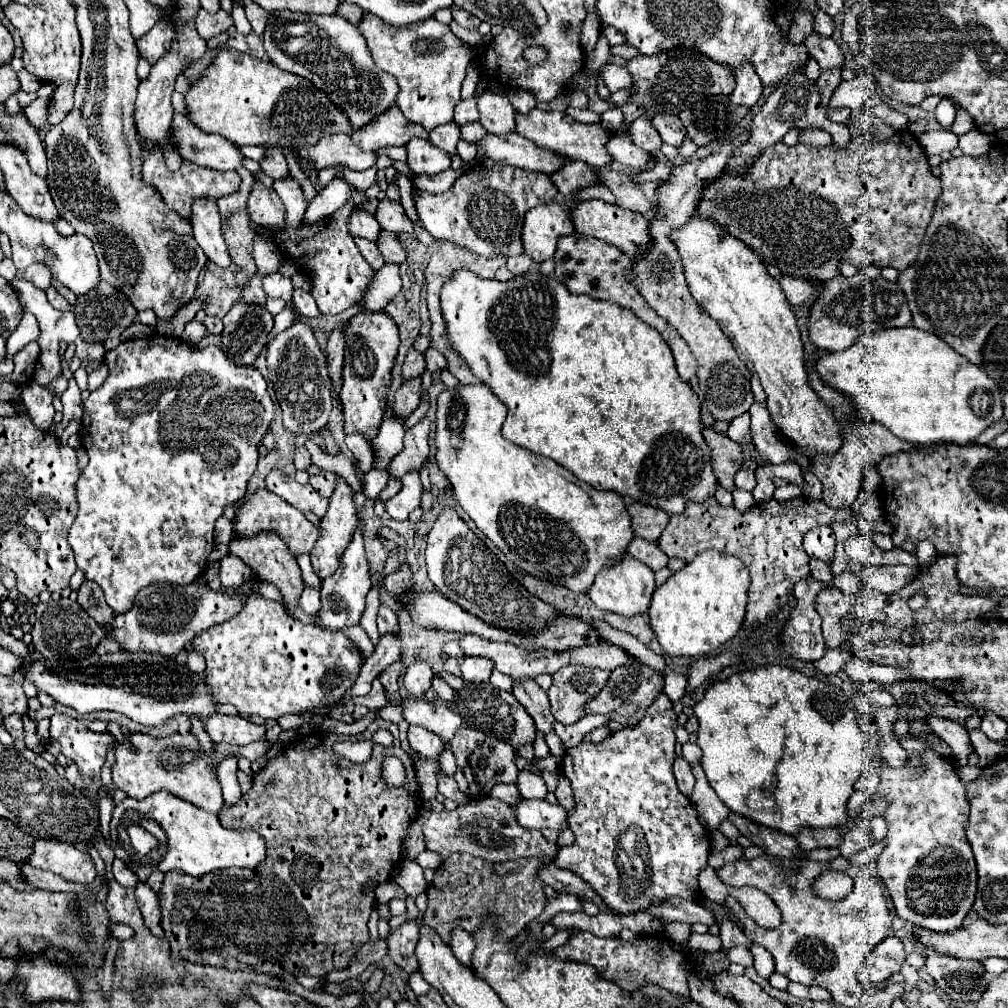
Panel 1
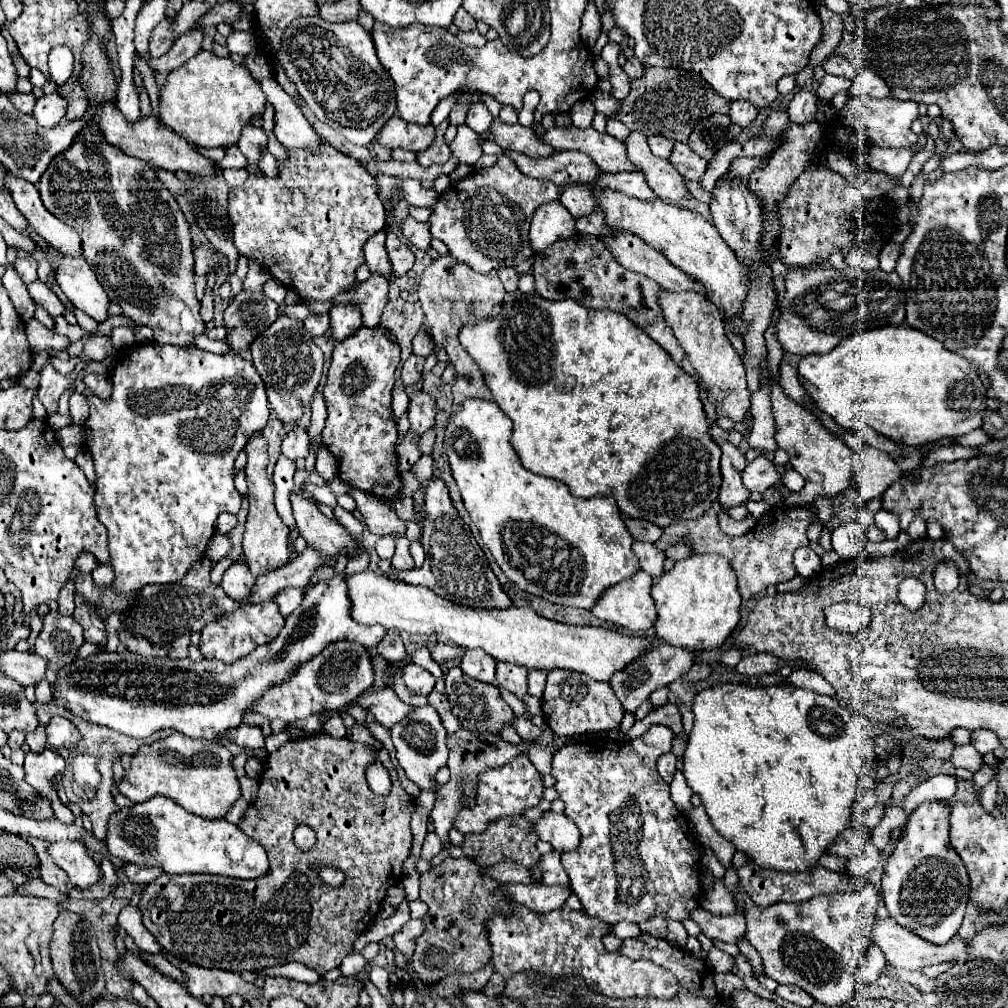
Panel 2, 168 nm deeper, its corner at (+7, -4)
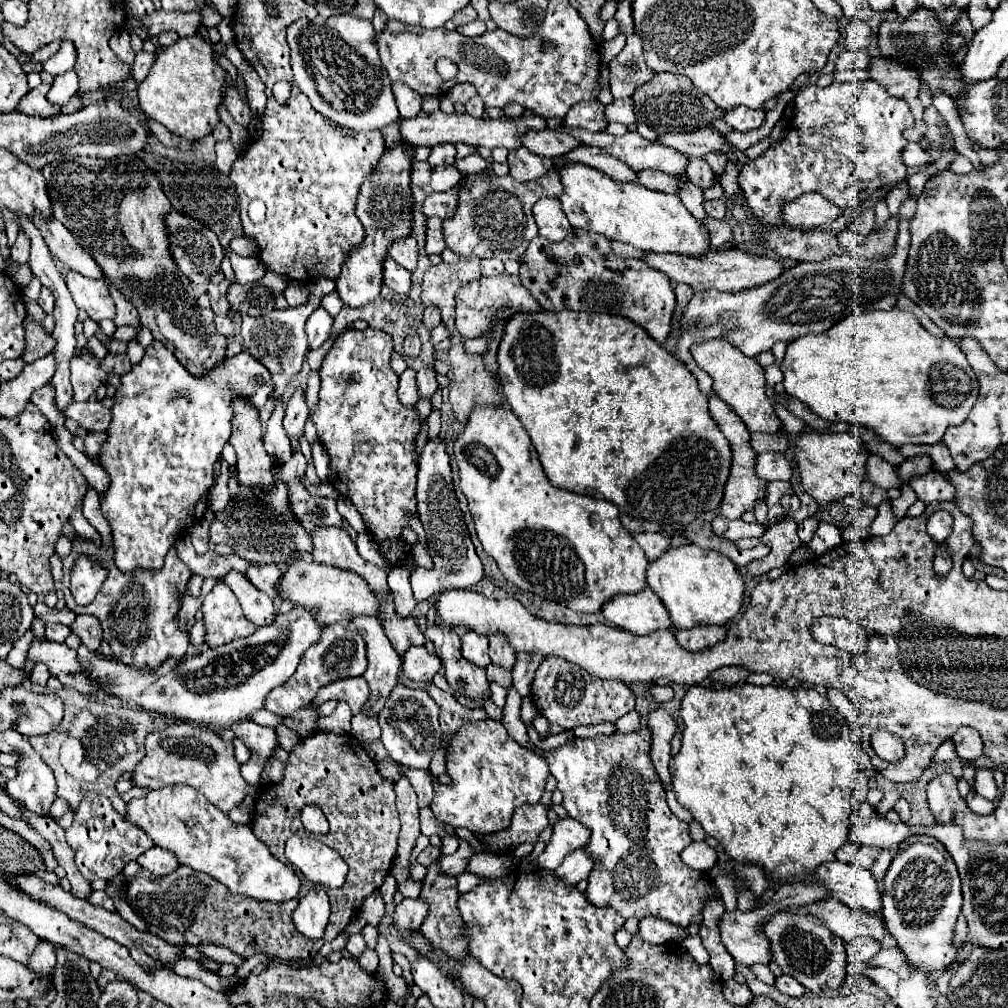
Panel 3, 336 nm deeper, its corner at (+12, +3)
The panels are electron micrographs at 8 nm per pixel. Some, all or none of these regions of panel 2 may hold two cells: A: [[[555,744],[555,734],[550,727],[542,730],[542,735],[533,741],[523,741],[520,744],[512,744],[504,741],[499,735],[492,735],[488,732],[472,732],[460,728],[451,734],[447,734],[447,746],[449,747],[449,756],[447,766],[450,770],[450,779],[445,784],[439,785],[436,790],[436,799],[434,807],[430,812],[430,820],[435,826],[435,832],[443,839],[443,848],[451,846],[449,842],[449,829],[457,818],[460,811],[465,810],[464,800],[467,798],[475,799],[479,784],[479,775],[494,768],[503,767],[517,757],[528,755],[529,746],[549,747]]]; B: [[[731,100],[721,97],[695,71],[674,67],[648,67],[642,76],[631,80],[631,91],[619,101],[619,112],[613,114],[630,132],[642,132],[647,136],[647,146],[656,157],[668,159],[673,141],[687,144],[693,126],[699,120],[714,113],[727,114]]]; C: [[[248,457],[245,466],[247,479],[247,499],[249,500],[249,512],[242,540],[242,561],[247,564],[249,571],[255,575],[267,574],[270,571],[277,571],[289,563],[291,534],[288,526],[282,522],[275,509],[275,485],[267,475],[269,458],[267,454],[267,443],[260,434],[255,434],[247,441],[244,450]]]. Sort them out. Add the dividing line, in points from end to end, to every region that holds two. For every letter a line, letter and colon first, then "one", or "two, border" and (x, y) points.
A: one
B: two, border (647, 136), (662, 134), (673, 140)
C: one

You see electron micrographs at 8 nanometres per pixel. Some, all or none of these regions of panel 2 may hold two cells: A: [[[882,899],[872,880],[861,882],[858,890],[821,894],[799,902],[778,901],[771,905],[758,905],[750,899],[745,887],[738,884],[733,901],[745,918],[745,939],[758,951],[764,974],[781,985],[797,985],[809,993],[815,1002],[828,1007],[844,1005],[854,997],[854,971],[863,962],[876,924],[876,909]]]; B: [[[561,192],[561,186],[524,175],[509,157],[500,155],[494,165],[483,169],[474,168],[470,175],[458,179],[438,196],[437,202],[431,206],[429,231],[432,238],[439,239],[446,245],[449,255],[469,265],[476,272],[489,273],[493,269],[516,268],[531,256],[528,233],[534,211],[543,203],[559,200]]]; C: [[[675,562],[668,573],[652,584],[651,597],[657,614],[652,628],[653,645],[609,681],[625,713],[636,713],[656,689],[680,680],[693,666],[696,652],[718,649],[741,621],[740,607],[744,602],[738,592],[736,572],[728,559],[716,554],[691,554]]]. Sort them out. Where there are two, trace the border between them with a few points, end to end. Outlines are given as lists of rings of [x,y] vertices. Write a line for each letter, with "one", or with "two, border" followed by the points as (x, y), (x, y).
A: one
B: one
C: two, border (654, 639), (662, 640), (673, 646), (681, 646), (694, 653)

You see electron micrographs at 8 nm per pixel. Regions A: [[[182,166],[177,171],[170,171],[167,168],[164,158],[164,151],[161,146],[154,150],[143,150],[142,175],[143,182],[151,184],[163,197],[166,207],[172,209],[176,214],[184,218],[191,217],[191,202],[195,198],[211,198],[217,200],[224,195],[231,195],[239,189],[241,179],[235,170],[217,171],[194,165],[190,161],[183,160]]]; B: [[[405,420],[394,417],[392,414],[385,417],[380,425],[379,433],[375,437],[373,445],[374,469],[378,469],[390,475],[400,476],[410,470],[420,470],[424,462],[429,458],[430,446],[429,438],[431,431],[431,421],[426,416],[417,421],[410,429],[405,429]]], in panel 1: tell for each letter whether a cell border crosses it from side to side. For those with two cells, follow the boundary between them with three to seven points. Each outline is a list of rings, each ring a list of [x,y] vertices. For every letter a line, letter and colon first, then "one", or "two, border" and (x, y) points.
A: one
B: two, border (406, 430), (403, 436), (402, 448), (390, 460), (385, 471)

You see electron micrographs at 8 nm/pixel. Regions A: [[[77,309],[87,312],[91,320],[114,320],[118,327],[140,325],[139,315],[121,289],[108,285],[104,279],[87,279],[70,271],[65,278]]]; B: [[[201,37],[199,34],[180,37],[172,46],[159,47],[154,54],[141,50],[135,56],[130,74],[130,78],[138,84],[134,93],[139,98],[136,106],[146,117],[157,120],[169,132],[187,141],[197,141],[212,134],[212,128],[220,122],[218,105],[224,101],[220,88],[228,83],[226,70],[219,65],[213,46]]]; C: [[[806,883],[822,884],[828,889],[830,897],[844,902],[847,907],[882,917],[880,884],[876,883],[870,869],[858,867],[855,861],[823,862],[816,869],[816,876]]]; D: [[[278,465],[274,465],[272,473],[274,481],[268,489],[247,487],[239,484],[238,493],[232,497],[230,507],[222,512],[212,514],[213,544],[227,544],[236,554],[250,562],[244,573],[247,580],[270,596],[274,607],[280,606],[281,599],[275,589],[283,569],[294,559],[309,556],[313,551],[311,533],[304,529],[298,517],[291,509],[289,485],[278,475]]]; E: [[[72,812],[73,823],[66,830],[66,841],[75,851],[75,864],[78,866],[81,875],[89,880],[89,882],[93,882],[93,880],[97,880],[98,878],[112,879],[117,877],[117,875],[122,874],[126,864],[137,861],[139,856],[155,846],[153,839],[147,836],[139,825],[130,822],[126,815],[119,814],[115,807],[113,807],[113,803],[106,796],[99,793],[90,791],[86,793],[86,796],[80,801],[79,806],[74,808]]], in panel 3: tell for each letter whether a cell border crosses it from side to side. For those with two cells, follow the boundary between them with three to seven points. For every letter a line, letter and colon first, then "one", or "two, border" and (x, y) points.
A: two, border (108, 285), (108, 292), (112, 297), (115, 307), (114, 319)
B: two, border (156, 53), (147, 75), (138, 84)
C: one
D: two, border (250, 564), (274, 563), (282, 570)
E: one

